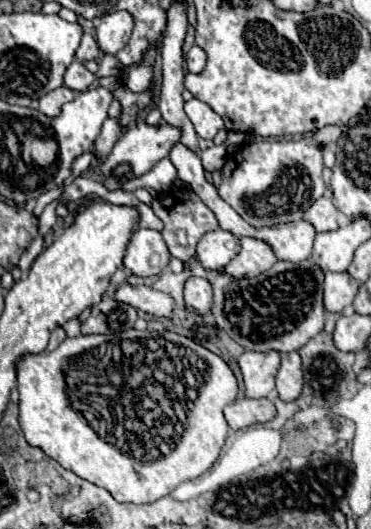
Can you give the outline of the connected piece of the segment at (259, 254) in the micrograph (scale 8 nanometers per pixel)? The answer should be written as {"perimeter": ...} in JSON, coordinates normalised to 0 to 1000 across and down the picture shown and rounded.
{"perimeter":[[[650,448],[644,456],[650,456],[650,474],[601,509],[623,524],[633,527],[693,524],[752,493],[741,490],[741,478],[730,474],[725,459],[709,459],[704,452],[677,452],[677,448]]]}

